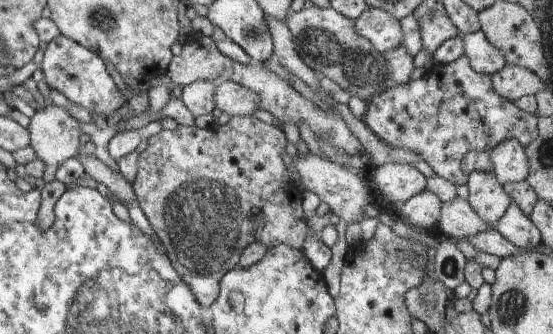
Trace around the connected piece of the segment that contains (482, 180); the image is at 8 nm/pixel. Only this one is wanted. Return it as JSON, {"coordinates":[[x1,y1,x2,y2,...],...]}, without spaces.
{"coordinates":[[472,172,466,182,469,206,489,226,495,227,512,202,492,172]]}

